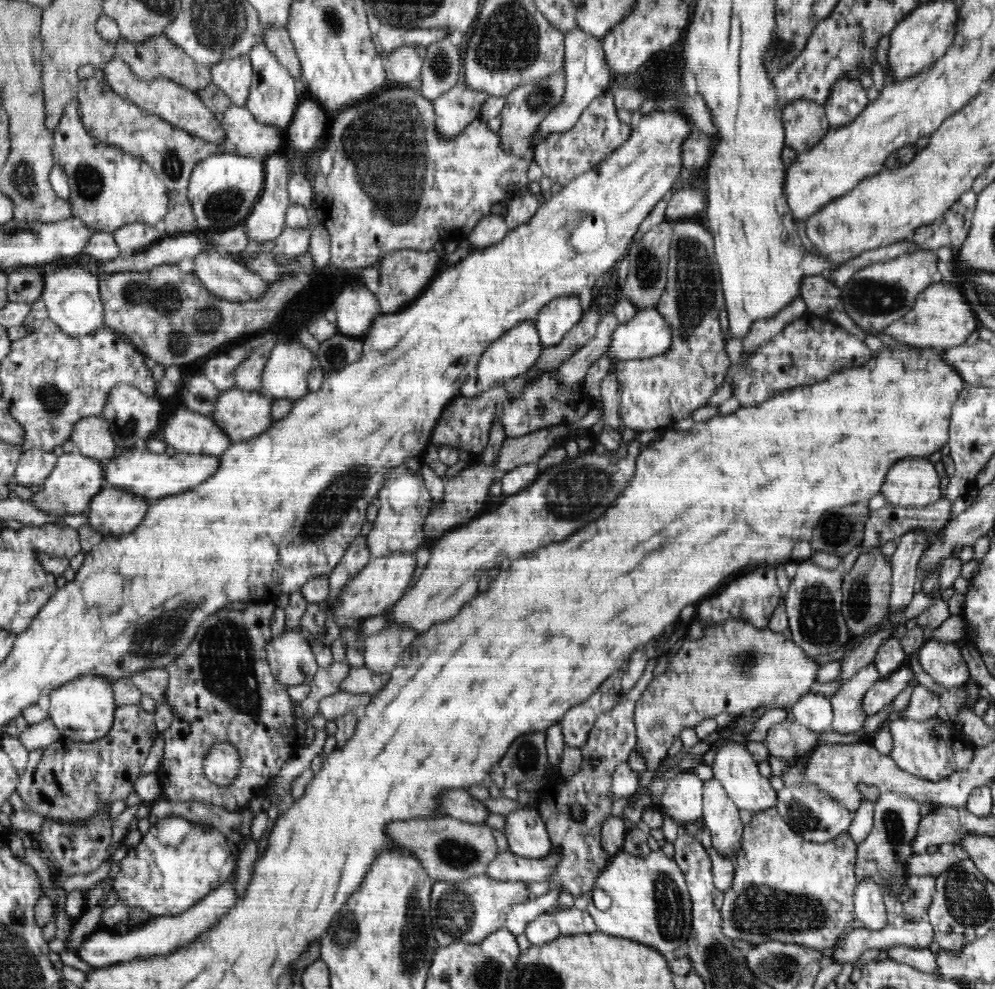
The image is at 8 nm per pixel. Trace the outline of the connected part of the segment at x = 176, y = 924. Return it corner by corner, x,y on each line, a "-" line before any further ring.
232,872
230,876
232,878
229,877
226,884
222,884
216,892
209,892
194,906
188,908
187,911
181,912
179,916
156,918
156,920
145,922
133,928
125,935
113,935
104,928
97,929
76,950
80,960
84,960
86,964
99,969
112,966
117,962
165,955
172,952
176,947
190,944
198,934
208,930
210,926
214,926
220,920
220,916
224,916
228,912
230,906
234,906
236,890
232,886
234,886
234,880
236,880
236,873

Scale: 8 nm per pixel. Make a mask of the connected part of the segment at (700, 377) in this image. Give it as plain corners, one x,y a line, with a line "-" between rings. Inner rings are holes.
680,219
673,222
667,282
662,297
654,308
664,316
668,327
672,329
670,348
664,354
614,364
618,384
622,384
621,395
618,398
620,422
622,427
628,426
639,434
648,430
668,429
678,420
691,418
692,412
708,405
710,396
722,386
730,366
730,359
726,353
727,341
720,331
718,318
720,311
725,308
719,264
712,234
700,219

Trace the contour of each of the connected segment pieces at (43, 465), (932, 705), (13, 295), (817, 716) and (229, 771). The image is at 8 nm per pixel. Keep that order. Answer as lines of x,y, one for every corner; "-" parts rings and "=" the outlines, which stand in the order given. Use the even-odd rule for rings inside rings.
31,449
24,452
23,455
19,456
15,473
13,474
16,478
16,482
24,488
30,488
30,486
44,484
44,478
48,476
54,466
57,463
57,455
55,452
44,452
42,449
=
918,685
914,688
910,700
908,700
908,708
902,714
891,712
888,722
890,724
901,719
927,722
937,717
939,705
939,695
934,694
922,685
=
35,267
7,271
7,296
9,302
32,305
41,299
44,277
=
808,693
800,698
790,710
794,714
795,721
810,730
823,733
832,729
834,714
830,698
822,693
=
227,742
214,744
204,756
205,776
219,786
230,786
239,769
239,754
234,746

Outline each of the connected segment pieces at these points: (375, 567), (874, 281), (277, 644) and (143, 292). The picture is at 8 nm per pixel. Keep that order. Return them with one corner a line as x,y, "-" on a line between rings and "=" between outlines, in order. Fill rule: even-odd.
413,551
390,555
389,557
371,558
360,572
350,576
344,588
340,590
340,600
336,602
336,622
344,628
352,628
364,618
378,616
388,609
404,594
410,586
417,558
=
922,250
904,253
892,260
871,264
853,273
852,278
842,286
841,301
846,313
867,334
880,332
900,320
913,308
918,294
924,292
928,285
941,282
941,274
936,268
938,262
935,251
=
286,631
283,635
274,636
267,645
267,656
275,678
283,686
310,685
319,670
316,656
311,648
311,642
307,638
308,632
=
160,265
142,272
114,272
99,276
99,294
103,303
105,326
119,333
132,343
145,357
155,360
162,366
188,366
207,356
213,350
244,335
267,328
276,315
302,289
304,281
296,275
284,275
271,284
265,296
258,301
228,302
214,294
192,273
184,273
175,265

